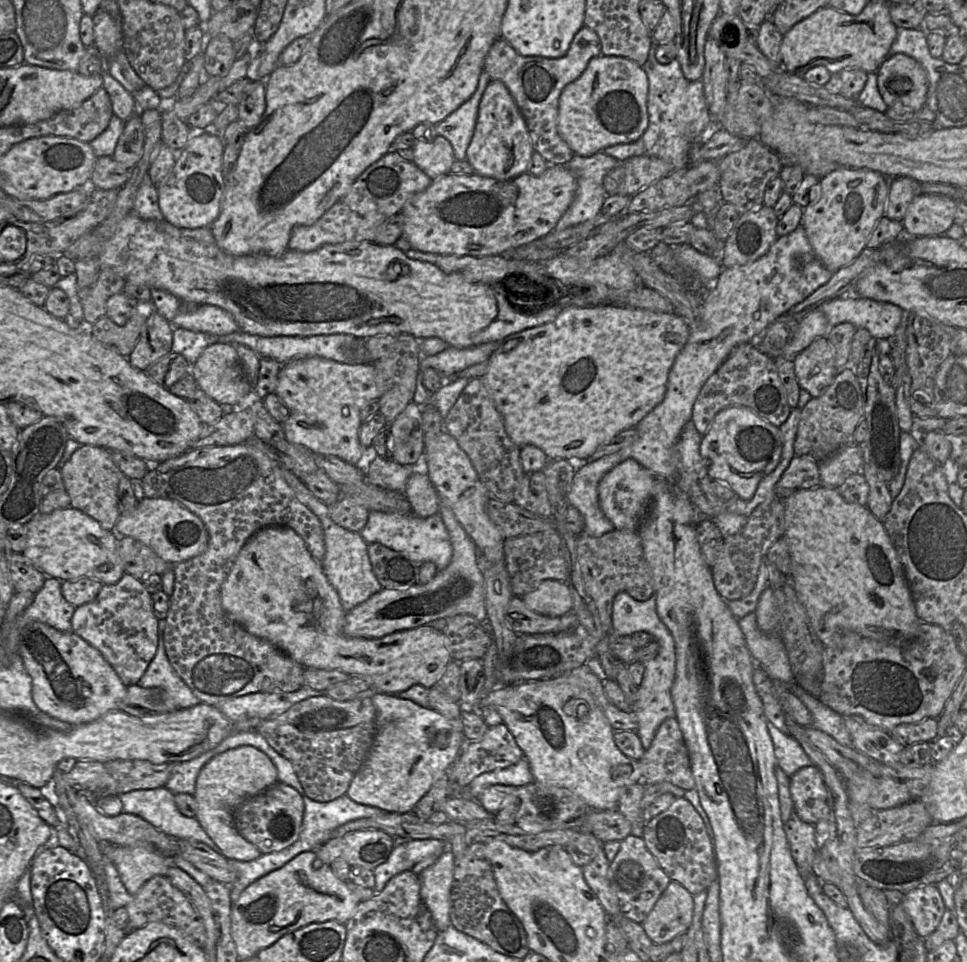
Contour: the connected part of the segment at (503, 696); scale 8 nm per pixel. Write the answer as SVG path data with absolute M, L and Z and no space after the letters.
M557 678L526 681L489 692L479 707L496 710L529 762L534 781L563 787L596 811L618 808L623 787L641 777L639 760L625 756L614 742L614 729L592 695Z

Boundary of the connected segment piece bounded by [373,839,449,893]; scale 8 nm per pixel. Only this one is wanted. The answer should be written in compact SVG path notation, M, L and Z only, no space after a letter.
M438 839L397 840L388 859L374 870L375 891L380 892L395 875L412 868L429 856L437 858L448 849L448 842Z

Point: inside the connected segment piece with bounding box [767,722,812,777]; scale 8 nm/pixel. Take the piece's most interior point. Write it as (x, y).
(790, 756)

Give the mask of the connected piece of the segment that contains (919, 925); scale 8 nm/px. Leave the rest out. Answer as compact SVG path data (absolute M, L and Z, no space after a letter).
M936 885L917 887L900 896L899 902L923 940L936 930L946 910Z

